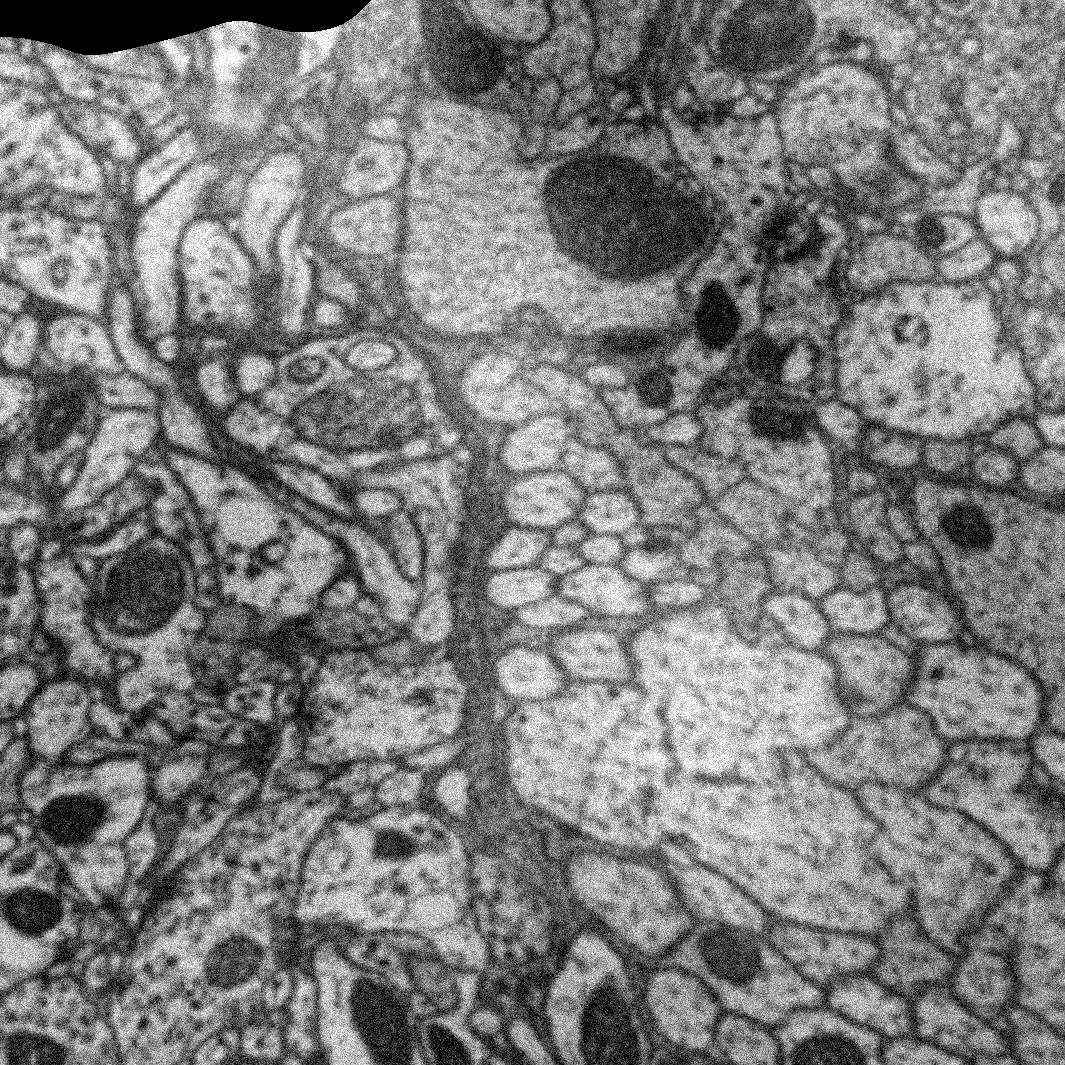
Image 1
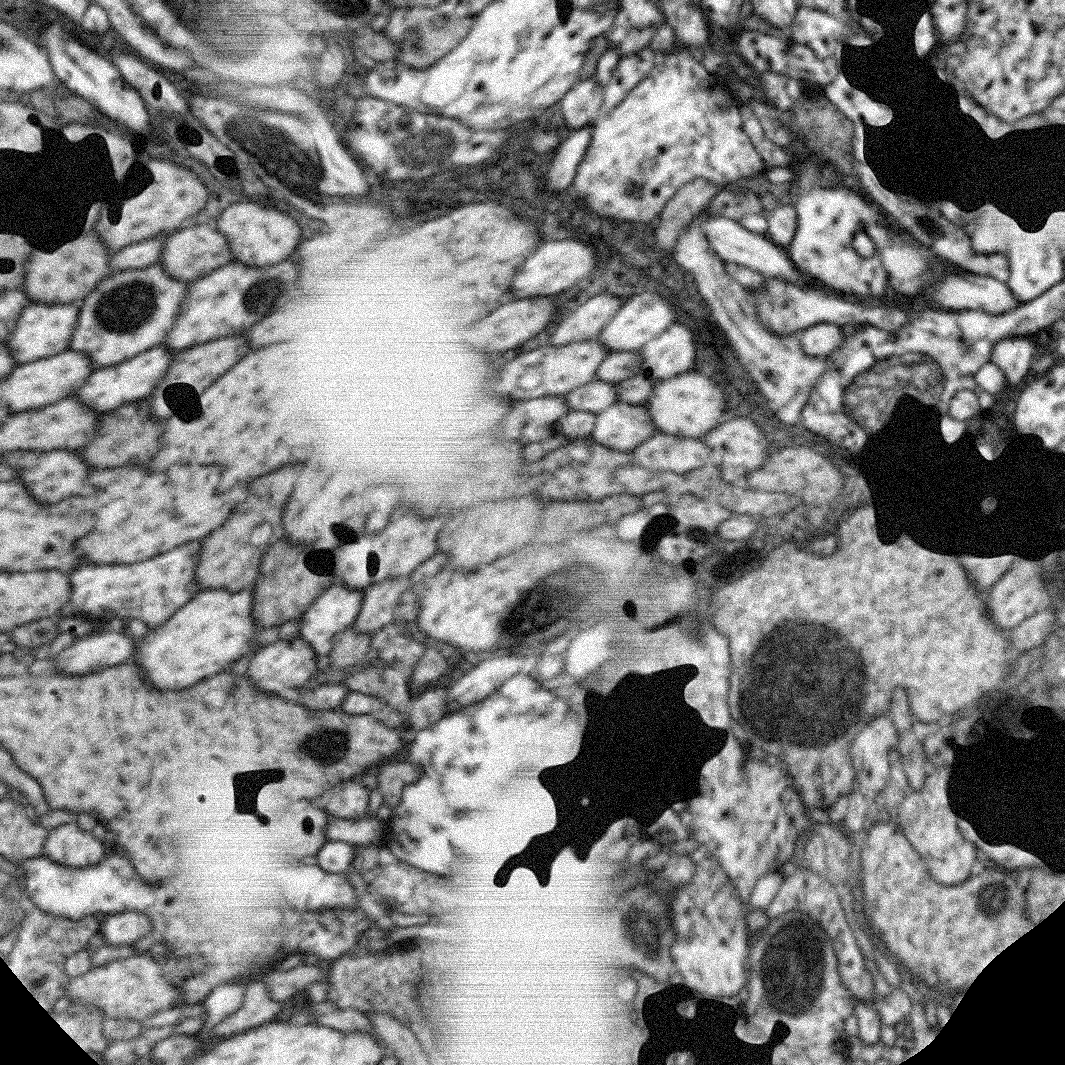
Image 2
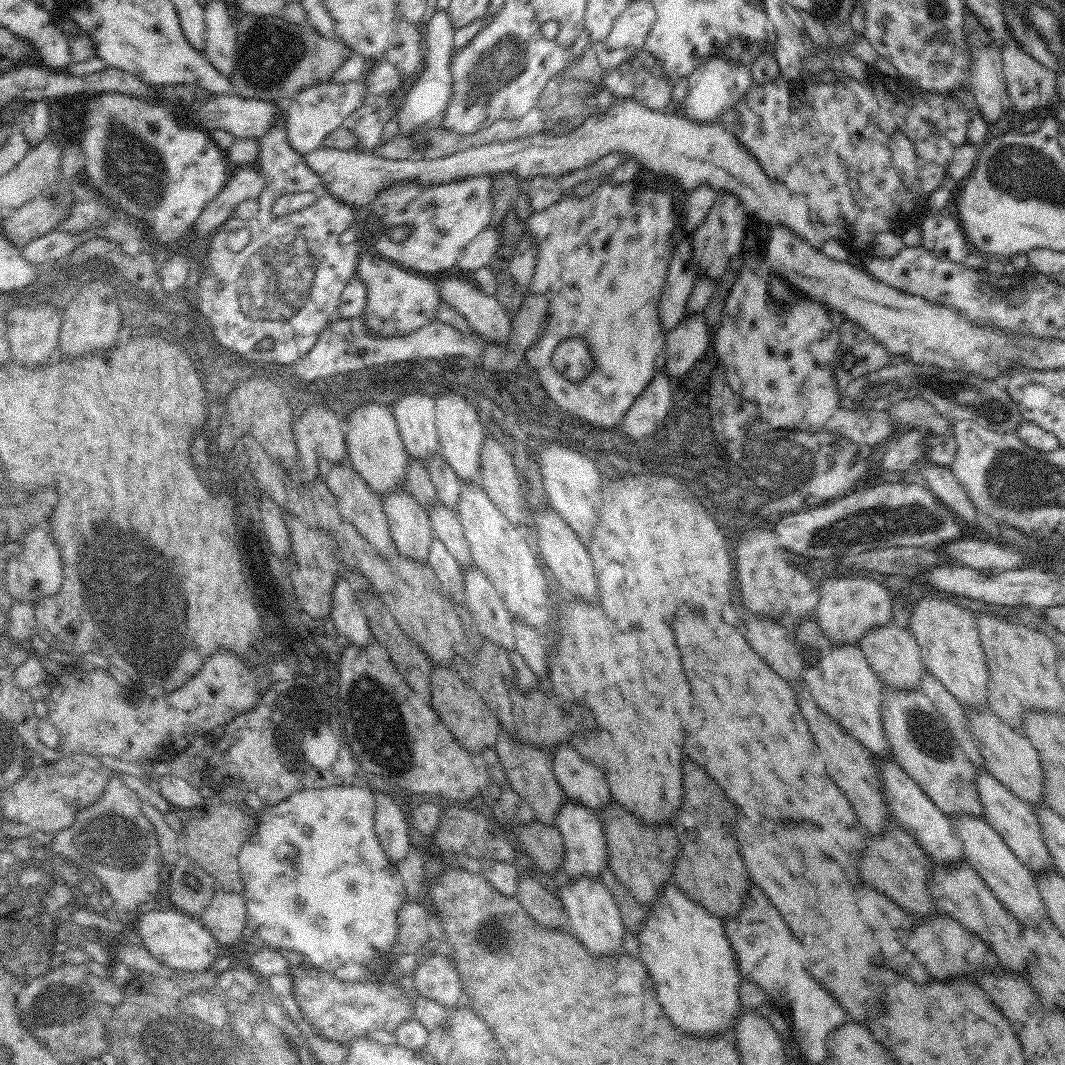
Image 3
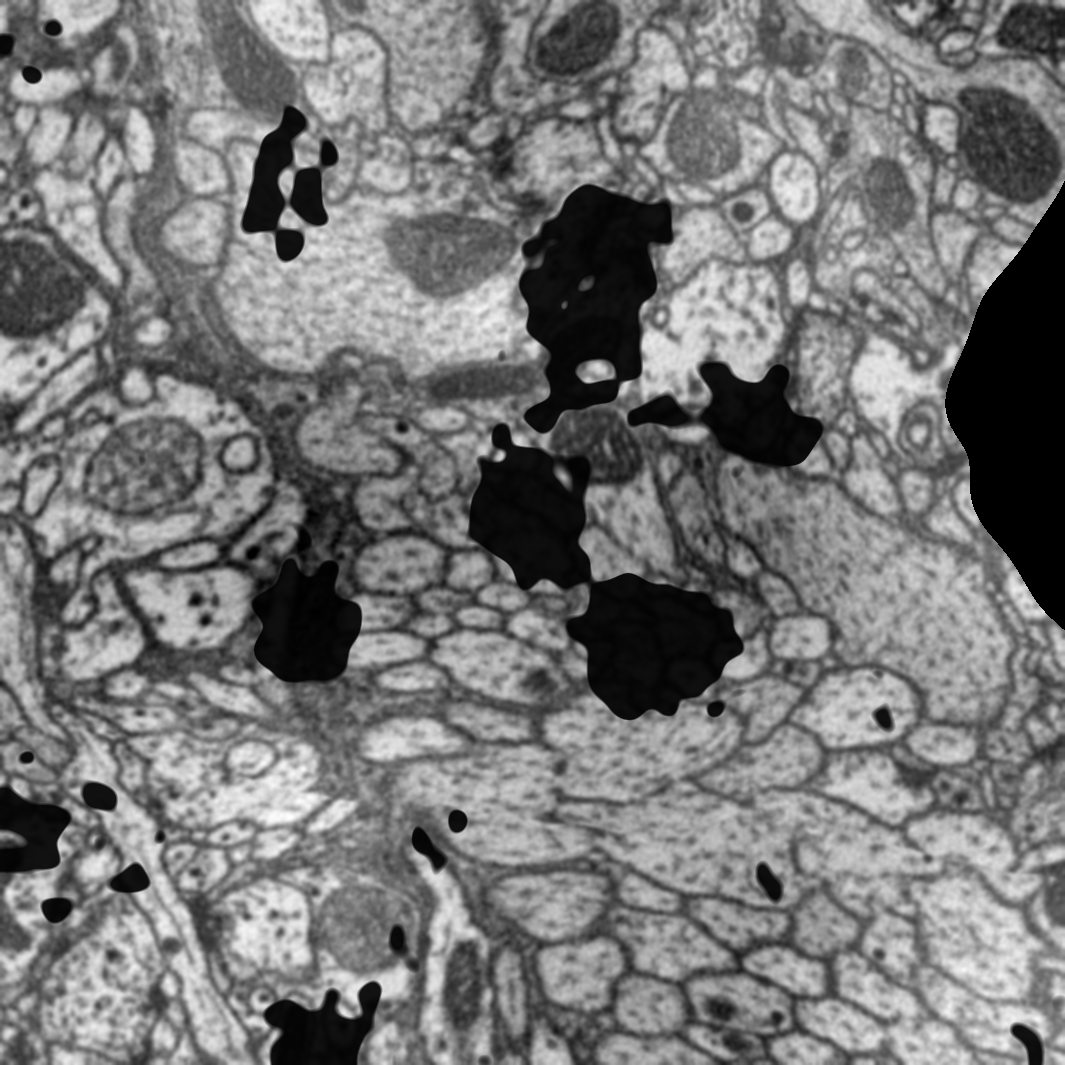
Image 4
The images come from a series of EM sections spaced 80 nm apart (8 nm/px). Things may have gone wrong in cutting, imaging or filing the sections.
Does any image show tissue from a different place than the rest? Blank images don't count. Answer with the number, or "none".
none

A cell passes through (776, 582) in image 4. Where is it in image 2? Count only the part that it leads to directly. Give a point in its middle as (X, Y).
(327, 698)

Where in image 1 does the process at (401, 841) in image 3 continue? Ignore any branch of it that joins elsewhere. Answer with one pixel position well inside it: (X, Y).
(841, 421)

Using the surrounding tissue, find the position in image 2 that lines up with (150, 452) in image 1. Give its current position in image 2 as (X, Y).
(1009, 267)

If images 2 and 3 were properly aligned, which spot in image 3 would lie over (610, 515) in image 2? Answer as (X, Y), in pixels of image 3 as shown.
(378, 617)

